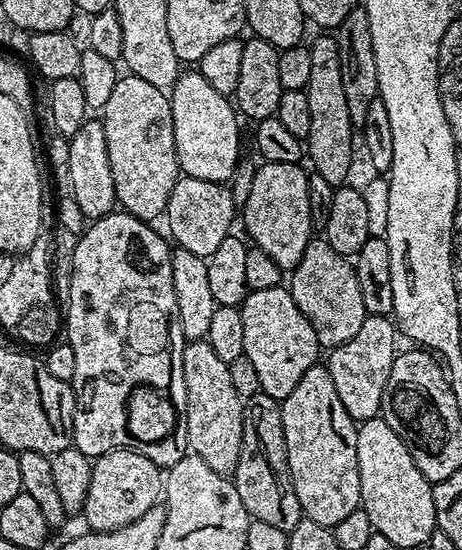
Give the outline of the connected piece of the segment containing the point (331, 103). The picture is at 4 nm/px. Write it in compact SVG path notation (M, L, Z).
M322 32L315 42L309 43L310 55L312 56L312 73L305 91L308 96L308 109L312 115L312 128L308 132L308 136L304 139L304 150L308 155L308 162L312 167L313 173L324 176L324 180L328 180L328 184L332 184L335 188L343 185L347 181L346 178L350 174L350 165L354 162L354 142L356 146L356 124L350 118L348 112L348 99L344 97L344 80L340 76L340 48L338 47L337 37Z

